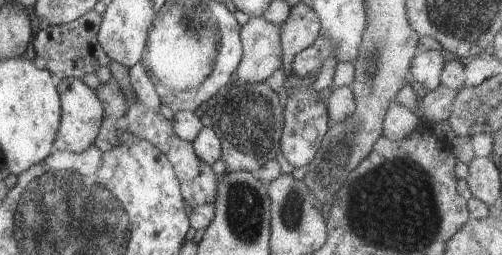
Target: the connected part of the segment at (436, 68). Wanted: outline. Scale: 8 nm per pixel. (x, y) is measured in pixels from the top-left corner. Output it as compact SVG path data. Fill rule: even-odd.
M444 51L418 52L410 62L410 80L419 81L425 88L432 91L440 85L440 76L447 61L448 56Z

